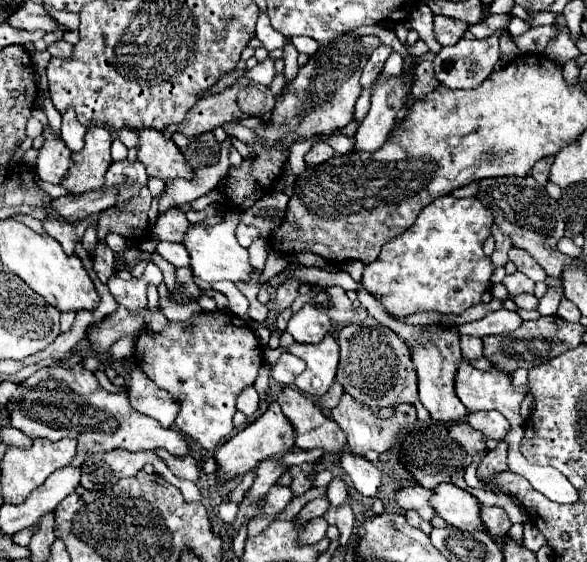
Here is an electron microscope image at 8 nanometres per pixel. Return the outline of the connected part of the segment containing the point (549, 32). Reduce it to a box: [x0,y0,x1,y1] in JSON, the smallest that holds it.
[514,24,560,54]

